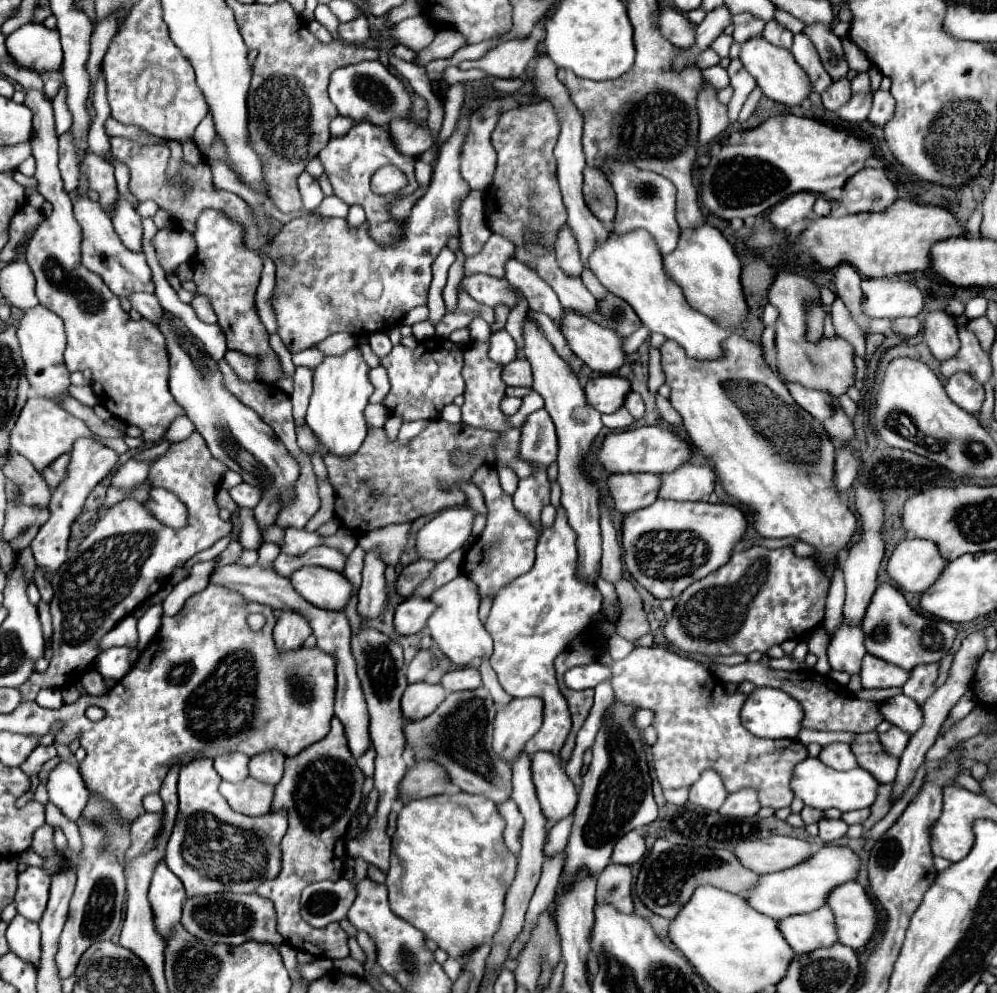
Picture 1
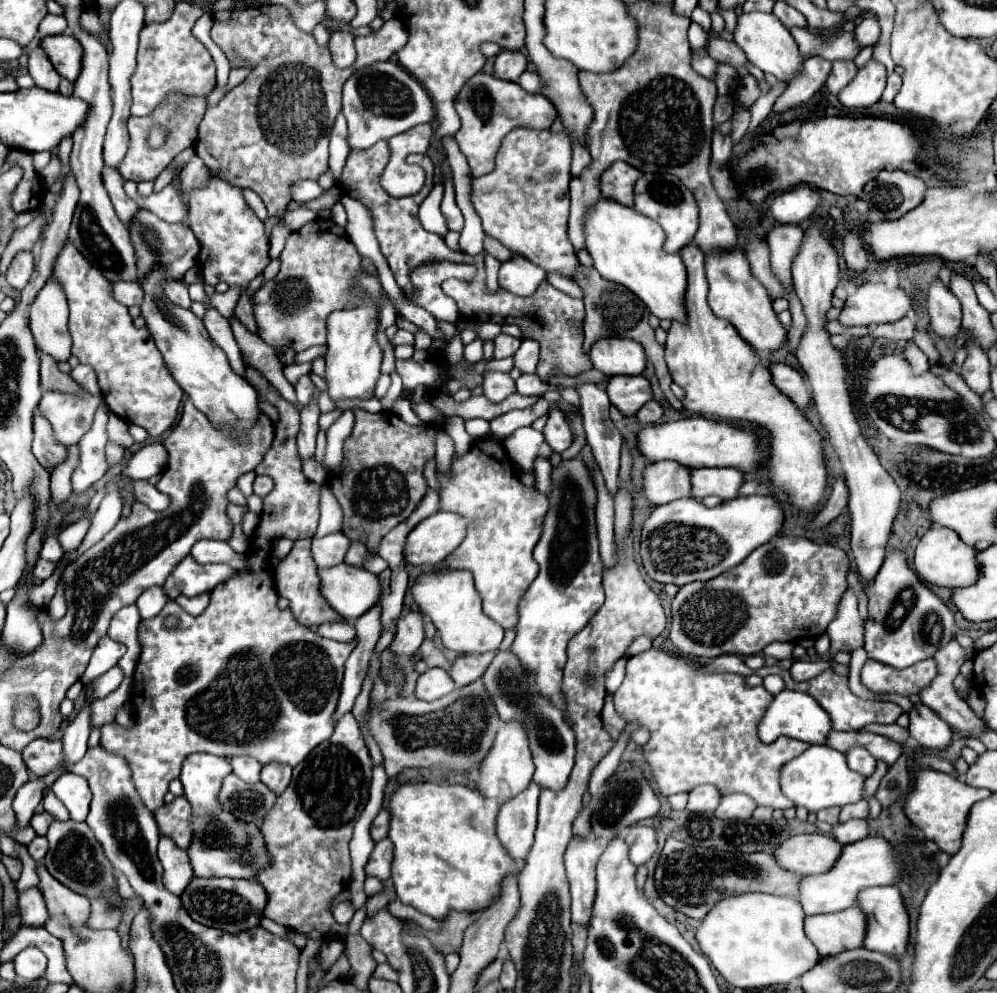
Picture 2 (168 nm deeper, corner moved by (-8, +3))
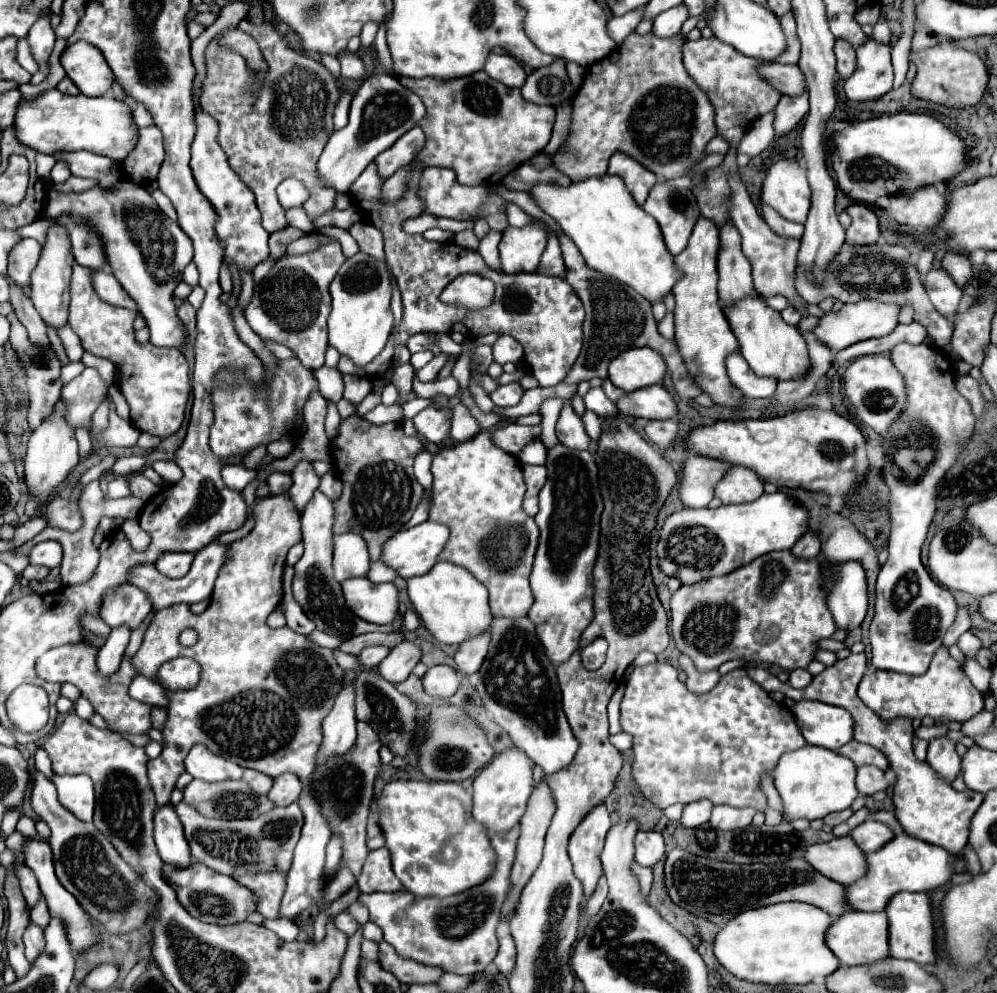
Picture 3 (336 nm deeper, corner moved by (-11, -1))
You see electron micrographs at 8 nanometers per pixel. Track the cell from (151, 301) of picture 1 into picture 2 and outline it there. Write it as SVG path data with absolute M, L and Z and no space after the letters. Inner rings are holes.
M127 281L113 283L113 295L119 303L123 303L127 307L143 303L143 289L137 283L127 283Z

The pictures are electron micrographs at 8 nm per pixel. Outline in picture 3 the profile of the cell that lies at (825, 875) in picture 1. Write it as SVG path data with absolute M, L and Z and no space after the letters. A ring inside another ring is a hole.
M906 833L896 835L890 843L886 843L880 851L866 855L868 873L848 885L848 903L856 911L884 911L888 899L892 899L900 891L932 891L950 881L954 873L966 871L966 859L960 855L952 855L944 851L944 847L914 839Z

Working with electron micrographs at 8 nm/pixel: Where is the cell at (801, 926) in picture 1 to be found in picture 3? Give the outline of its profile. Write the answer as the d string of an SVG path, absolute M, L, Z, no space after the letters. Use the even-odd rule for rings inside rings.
M846 913L838 917L826 933L826 945L842 965L870 965L890 957L888 947L888 917L886 913Z

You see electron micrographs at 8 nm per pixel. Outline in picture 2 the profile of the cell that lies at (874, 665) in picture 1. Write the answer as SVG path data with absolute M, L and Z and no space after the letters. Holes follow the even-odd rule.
M867 659L861 669L861 683L873 693L899 693L909 697L929 685L935 673L937 669L933 659L925 659L923 663L915 663L915 667L907 669L893 669Z

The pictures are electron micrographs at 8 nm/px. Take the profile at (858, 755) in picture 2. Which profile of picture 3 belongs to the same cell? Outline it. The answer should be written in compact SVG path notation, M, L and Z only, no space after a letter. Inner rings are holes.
M858 767L858 775L856 775L856 787L862 795L874 795L878 791L886 791L888 789L888 781L884 777L884 773L878 767Z

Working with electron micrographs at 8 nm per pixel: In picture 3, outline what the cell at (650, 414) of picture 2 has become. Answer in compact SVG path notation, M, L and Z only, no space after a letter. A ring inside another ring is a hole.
M668 419L668 421L648 421L648 425L646 425L644 431L646 431L648 439L660 451L666 451L670 447L670 443L678 435L678 421L676 419Z

